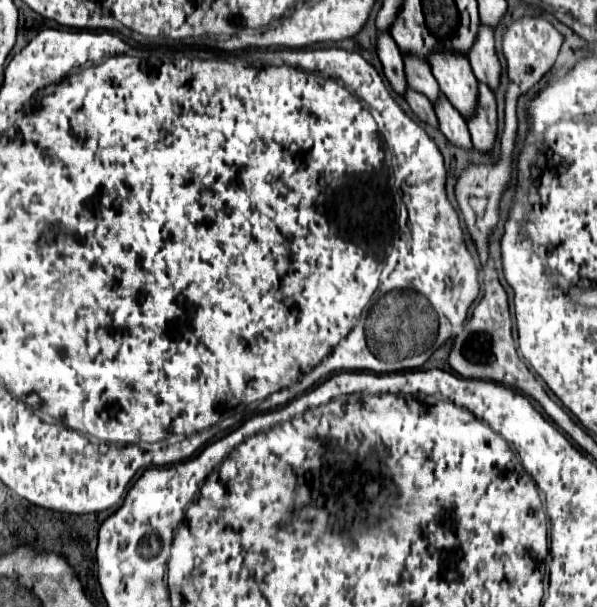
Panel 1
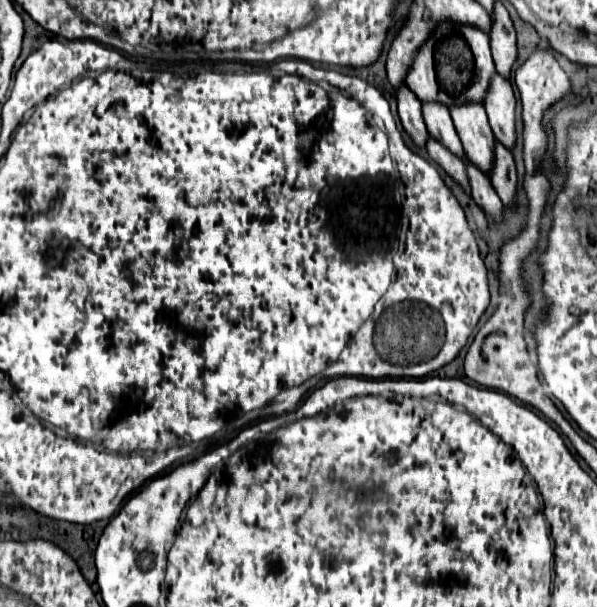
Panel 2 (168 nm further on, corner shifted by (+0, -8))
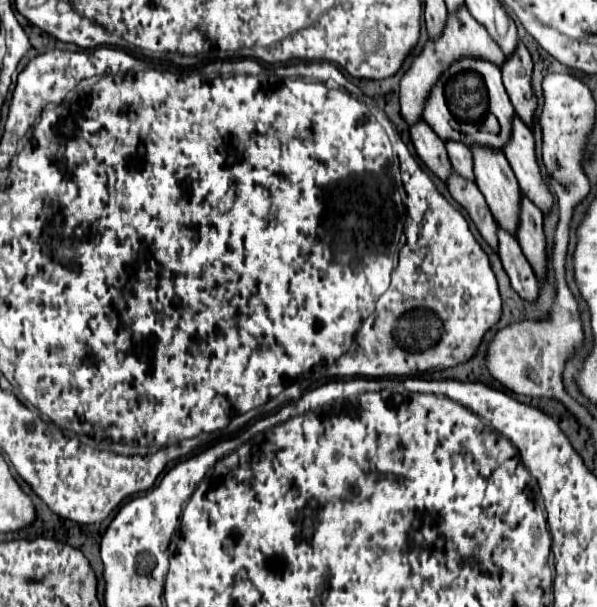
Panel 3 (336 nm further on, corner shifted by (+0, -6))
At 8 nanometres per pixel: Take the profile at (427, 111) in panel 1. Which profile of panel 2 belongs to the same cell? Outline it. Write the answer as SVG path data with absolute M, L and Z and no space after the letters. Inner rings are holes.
M428 136L428 140L426 140L426 150L434 162L438 162L454 180L458 180L466 192L470 192L470 188L466 184L466 168L462 164L462 160L458 160L458 156L454 156L446 146L442 146L432 136Z

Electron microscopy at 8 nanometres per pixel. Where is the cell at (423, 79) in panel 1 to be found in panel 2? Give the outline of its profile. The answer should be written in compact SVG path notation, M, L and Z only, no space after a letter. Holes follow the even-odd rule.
M422 102L422 116L426 122L426 128L430 132L430 136L434 136L438 142L446 144L446 148L450 148L450 152L454 152L458 156L458 152L462 152L462 142L454 130L452 118L448 108L442 106L442 102Z

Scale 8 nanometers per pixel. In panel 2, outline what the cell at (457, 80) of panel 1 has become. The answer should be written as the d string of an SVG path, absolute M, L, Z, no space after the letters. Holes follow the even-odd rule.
M466 102L466 104L450 104L450 114L456 126L456 132L462 140L464 152L486 172L490 168L490 152L494 150L494 134L486 118L486 110L482 102Z

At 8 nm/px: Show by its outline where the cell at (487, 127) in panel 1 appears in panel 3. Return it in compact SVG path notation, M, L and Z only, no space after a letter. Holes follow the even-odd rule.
M522 196L522 212L520 212L520 228L518 228L518 244L526 260L530 262L536 278L540 282L546 280L546 236L544 236L544 214Z

